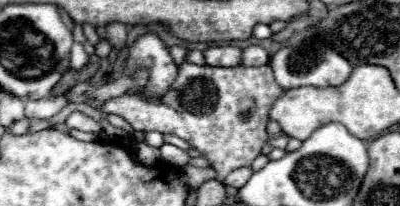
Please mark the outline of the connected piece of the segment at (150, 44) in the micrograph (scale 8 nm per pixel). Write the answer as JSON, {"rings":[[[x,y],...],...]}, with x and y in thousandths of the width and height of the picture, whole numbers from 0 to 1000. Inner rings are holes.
{"rings":[[[383,160],[348,180],[338,218],[323,228],[323,277],[318,277],[308,364],[328,354],[343,325],[373,335],[378,383],[363,432],[323,442],[323,451],[353,451],[363,471],[388,471],[413,451],[443,364],[443,316],[423,267],[423,228],[413,228],[408,199]]]}

